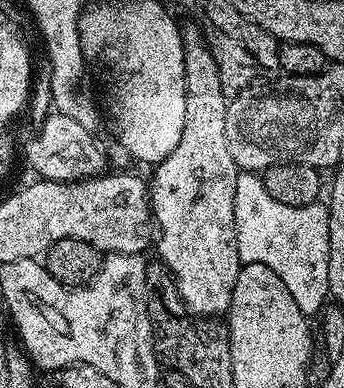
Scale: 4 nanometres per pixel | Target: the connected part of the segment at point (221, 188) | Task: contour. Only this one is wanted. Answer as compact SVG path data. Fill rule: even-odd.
M186 25L181 31L185 73L183 136L179 136L171 156L156 163L153 182L151 178L148 183L149 209L155 223L156 257L169 269L186 307L194 315L213 320L228 311L231 292L235 292L235 280L239 280L243 265L235 232L235 184L239 171L235 160L231 160L231 148L227 148L227 91L221 83L221 63L207 45L206 35L193 26Z

